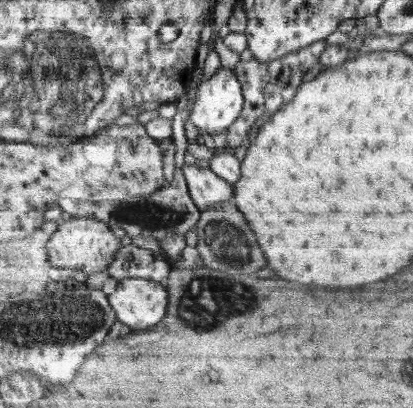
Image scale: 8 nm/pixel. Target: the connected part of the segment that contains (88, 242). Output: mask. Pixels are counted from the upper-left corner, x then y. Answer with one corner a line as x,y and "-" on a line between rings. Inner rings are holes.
75,216
61,223
58,232
46,244
52,267
80,270
87,274
107,271
117,260
117,252
122,247
121,239
111,232
109,225
109,222
95,218

